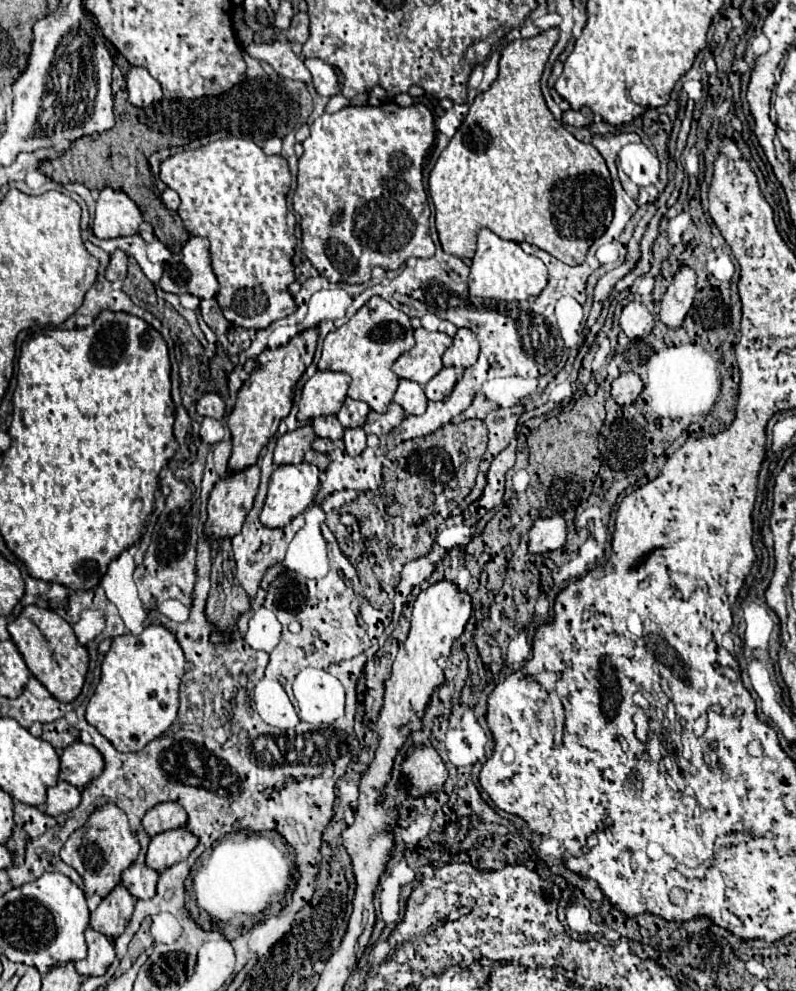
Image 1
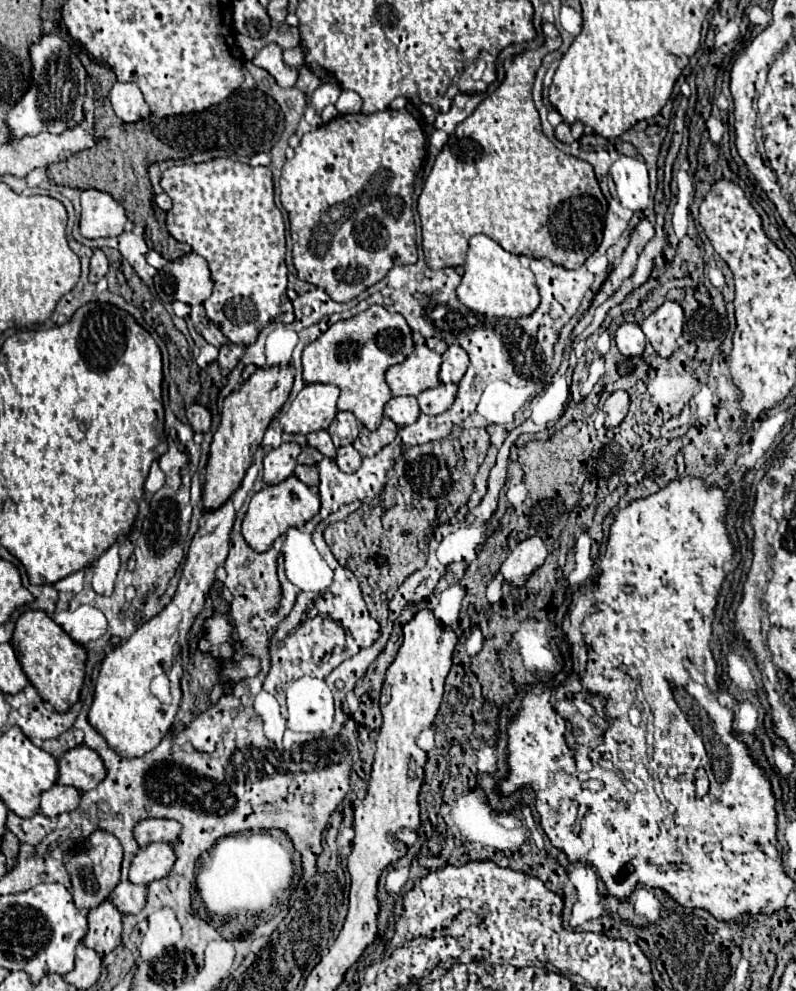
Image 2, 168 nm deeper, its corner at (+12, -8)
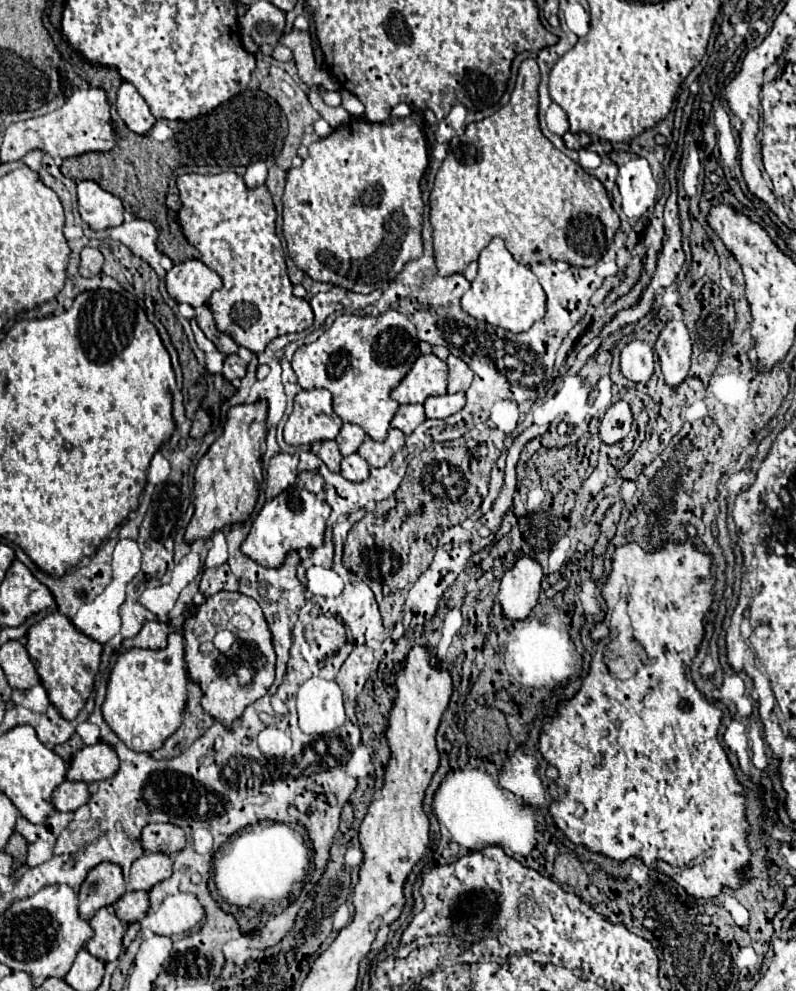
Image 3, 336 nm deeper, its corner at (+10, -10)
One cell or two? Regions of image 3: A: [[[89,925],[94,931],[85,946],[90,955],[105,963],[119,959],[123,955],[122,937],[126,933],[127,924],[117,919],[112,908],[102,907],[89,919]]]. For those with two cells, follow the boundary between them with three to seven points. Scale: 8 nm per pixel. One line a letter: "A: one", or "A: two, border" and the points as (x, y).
A: one

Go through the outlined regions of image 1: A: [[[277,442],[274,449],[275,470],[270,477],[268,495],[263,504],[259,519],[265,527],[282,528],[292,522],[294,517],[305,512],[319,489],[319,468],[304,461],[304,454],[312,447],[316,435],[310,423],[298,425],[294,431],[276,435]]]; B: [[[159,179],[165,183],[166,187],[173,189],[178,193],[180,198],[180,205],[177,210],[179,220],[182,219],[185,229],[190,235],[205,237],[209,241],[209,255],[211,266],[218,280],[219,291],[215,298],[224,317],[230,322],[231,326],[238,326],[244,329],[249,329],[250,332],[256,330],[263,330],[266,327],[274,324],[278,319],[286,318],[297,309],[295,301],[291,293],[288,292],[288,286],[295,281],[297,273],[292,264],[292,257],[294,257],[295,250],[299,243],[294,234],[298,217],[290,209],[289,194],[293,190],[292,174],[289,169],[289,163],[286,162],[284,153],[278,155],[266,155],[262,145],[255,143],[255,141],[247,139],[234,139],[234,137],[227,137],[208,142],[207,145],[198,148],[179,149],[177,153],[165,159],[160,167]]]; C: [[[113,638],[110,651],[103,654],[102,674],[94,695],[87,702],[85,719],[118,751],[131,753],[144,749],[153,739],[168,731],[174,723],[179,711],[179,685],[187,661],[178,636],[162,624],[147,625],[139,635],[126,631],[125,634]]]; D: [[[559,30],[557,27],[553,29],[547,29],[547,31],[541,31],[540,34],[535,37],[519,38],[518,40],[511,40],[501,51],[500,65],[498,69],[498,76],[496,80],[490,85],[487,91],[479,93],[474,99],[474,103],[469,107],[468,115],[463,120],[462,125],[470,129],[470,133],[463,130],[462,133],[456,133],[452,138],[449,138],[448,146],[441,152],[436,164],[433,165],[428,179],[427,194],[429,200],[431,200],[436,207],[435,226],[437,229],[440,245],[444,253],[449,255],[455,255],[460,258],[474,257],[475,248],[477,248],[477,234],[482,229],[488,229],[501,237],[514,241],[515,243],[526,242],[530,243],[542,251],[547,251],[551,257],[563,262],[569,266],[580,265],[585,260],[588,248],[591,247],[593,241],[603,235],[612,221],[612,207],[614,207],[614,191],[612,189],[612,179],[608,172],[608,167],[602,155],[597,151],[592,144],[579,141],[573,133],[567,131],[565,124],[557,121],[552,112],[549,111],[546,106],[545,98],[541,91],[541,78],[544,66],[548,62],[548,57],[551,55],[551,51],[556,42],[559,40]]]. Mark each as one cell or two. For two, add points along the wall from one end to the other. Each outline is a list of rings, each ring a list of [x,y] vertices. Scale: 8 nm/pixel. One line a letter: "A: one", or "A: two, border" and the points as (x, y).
A: two, border (303, 461), (289, 463), (275, 466)
B: one
C: one
D: one

